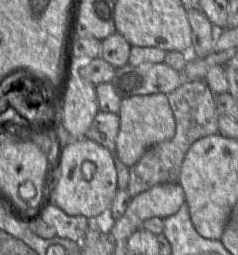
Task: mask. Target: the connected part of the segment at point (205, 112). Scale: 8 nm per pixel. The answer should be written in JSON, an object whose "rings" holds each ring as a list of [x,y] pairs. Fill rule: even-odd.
{"rings":[[[204,80],[183,82],[167,94],[175,120],[175,134],[172,139],[150,146],[140,159],[129,168],[127,192],[131,198],[163,183],[179,183],[183,159],[190,145],[205,136],[218,134],[218,111],[215,94]]]}

